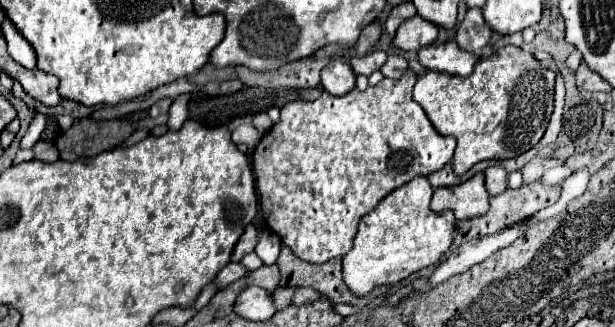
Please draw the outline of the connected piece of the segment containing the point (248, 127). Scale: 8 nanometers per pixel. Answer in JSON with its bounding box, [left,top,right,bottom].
[233,124,261,150]

